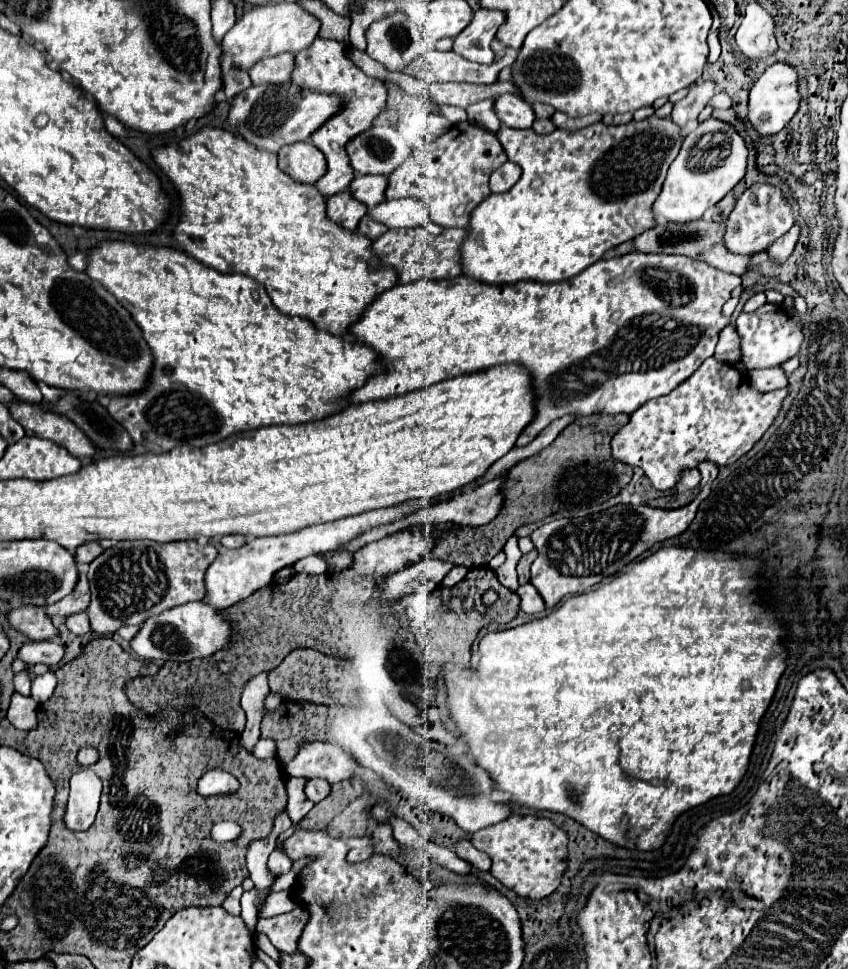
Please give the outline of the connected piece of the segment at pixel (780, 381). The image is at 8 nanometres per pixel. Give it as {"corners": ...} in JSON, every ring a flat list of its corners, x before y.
{"corners":[[766,368,766,370,754,370,748,374,750,376,750,386,758,392,772,392,778,388,784,388,788,384,786,374,782,368]]}

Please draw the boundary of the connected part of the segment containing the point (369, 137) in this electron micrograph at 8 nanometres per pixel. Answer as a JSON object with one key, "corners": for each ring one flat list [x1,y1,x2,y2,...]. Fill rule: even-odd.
{"corners":[[372,126,366,132,354,136,346,152,350,164,358,174,384,174,396,170,412,152,394,128]]}

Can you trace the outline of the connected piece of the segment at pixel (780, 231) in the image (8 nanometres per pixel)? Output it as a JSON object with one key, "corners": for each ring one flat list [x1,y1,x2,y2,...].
{"corners":[[754,184,748,188,738,200,734,210,726,222,724,244,730,252,740,256,752,256,764,252,770,244,774,244,780,236,784,236,794,226,794,210,786,198,786,194,770,184]]}

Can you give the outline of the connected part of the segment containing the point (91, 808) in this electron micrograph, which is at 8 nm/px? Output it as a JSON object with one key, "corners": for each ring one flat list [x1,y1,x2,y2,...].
{"corners":[[90,770,76,772,70,780,70,792,64,823,70,830,86,830,98,812,102,782]]}

